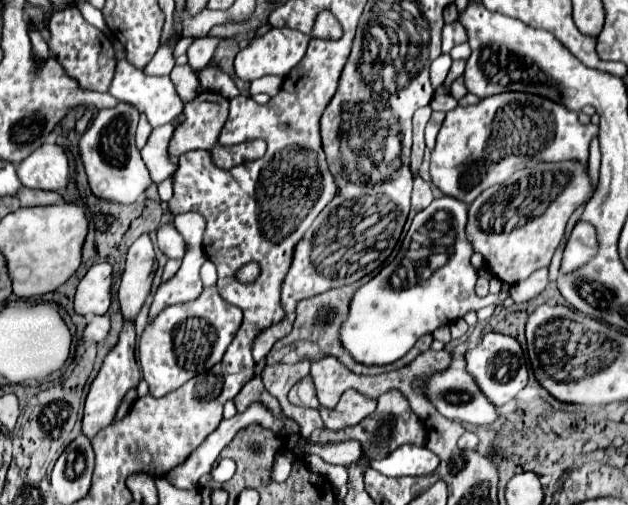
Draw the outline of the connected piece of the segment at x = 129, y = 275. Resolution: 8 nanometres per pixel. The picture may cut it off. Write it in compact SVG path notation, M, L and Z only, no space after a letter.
M141 235L127 253L127 265L119 285L119 303L125 319L135 319L149 295L157 269L155 249L149 235Z

